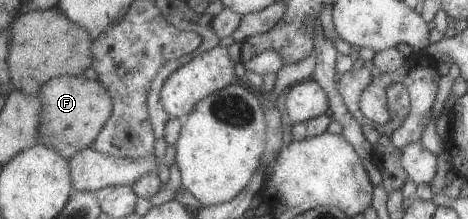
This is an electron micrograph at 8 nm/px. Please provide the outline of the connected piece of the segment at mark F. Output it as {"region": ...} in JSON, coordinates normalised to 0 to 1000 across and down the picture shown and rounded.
{"region":[[[120,347],[94,388],[83,434],[92,475],[88,648],[145,731],[205,658],[241,534],[246,466],[235,416],[212,370],[171,347]]]}

